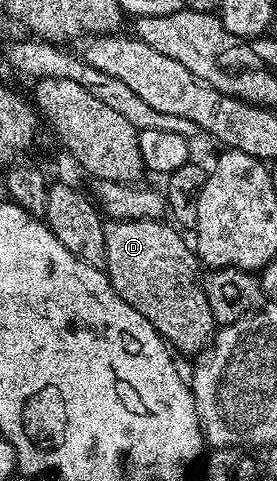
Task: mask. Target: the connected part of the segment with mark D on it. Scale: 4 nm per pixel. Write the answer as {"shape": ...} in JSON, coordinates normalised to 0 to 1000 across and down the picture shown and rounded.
{"shape":[[[560,453],[394,459],[375,474],[372,559],[412,607],[513,649],[625,730],[708,740],[765,717],[787,672],[744,624],[729,547],[646,484],[632,468]]]}

